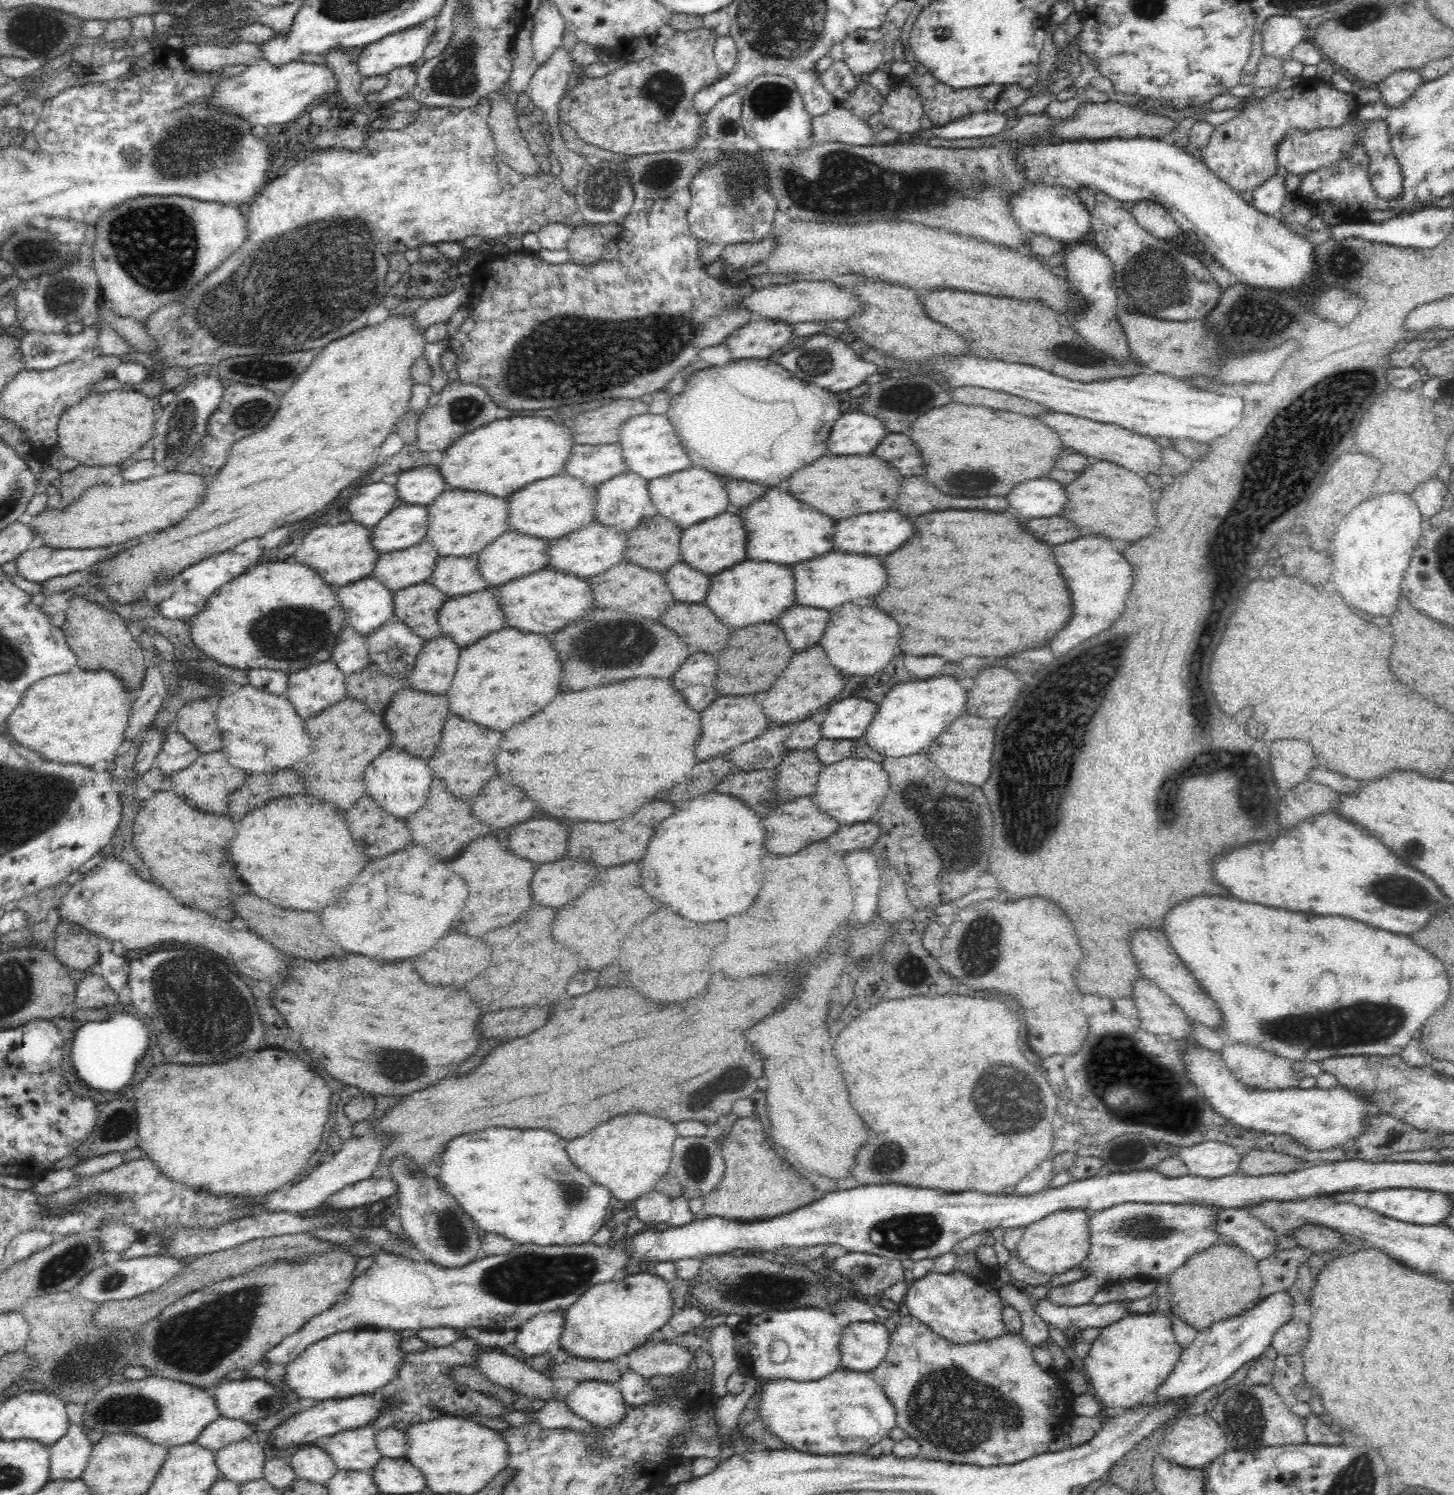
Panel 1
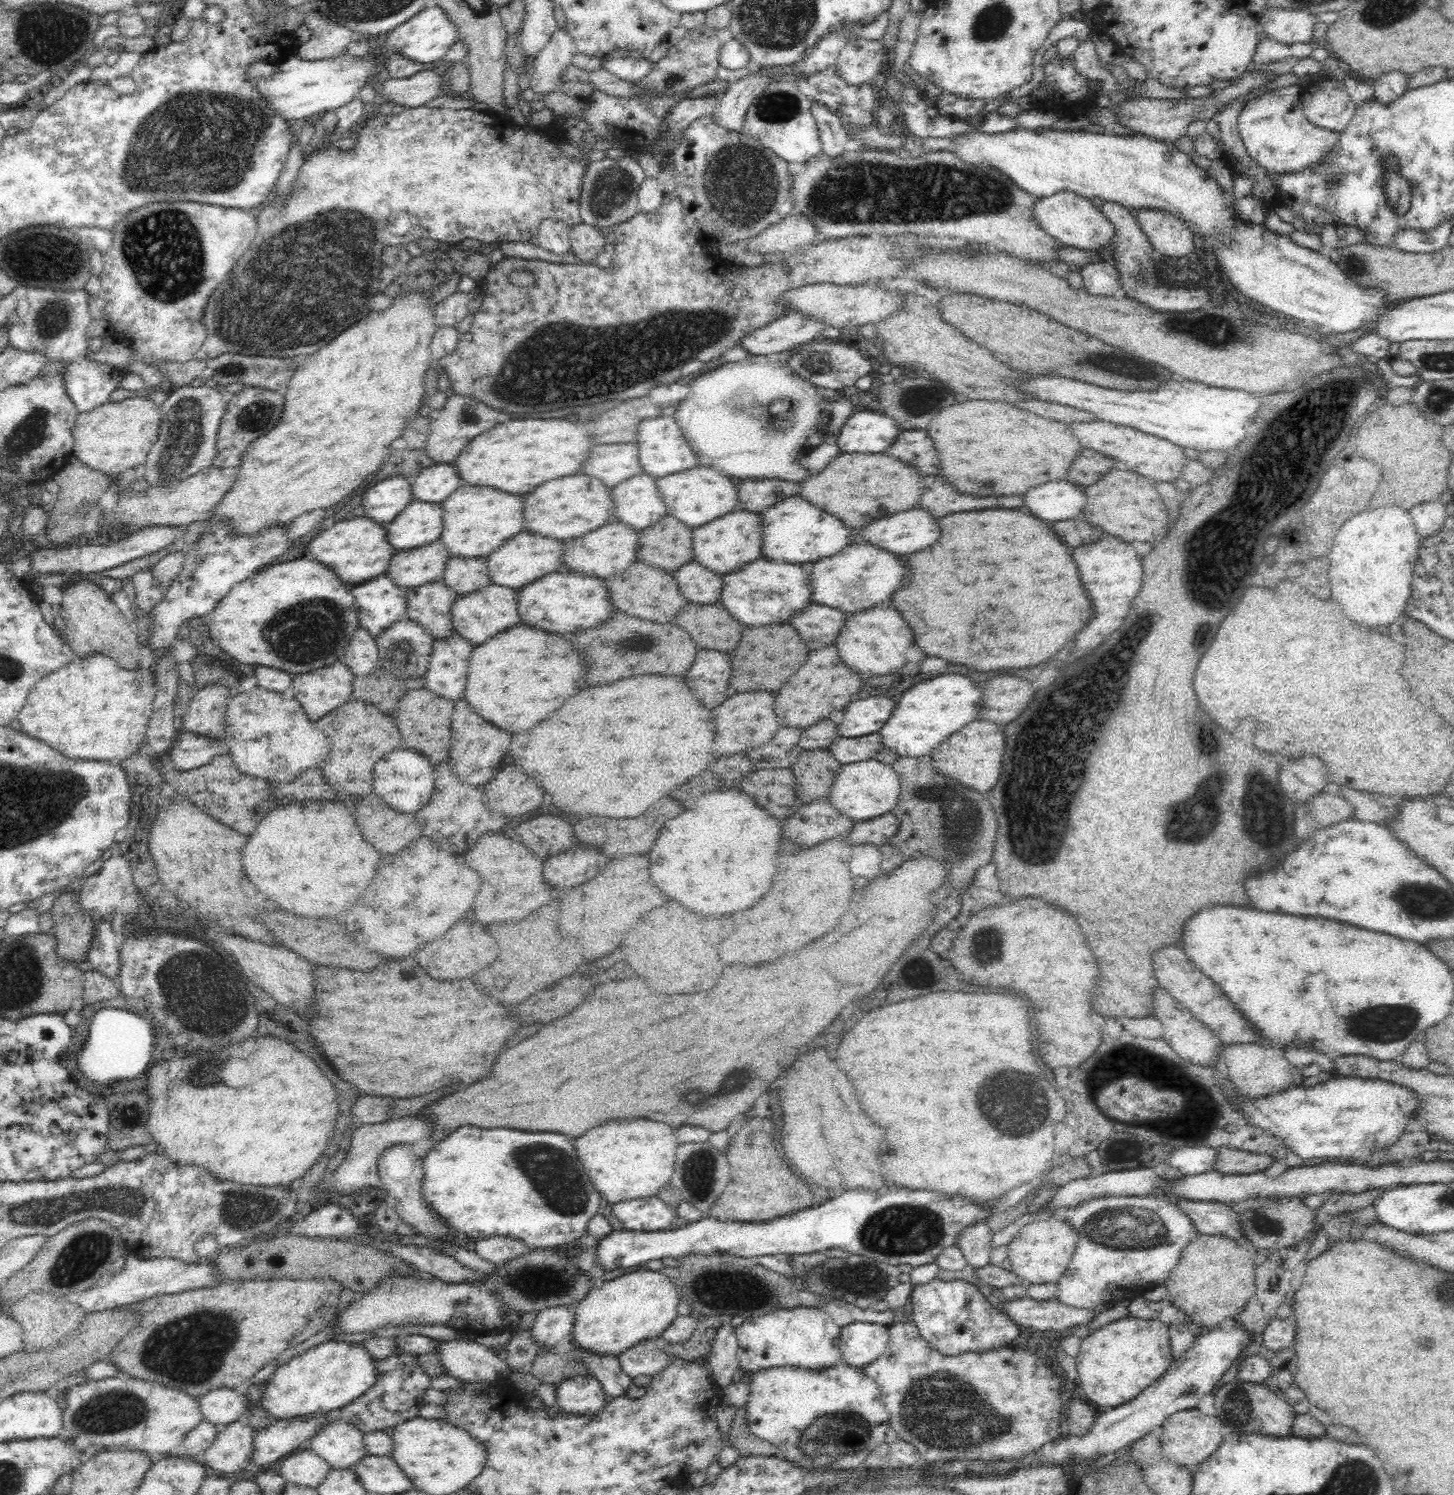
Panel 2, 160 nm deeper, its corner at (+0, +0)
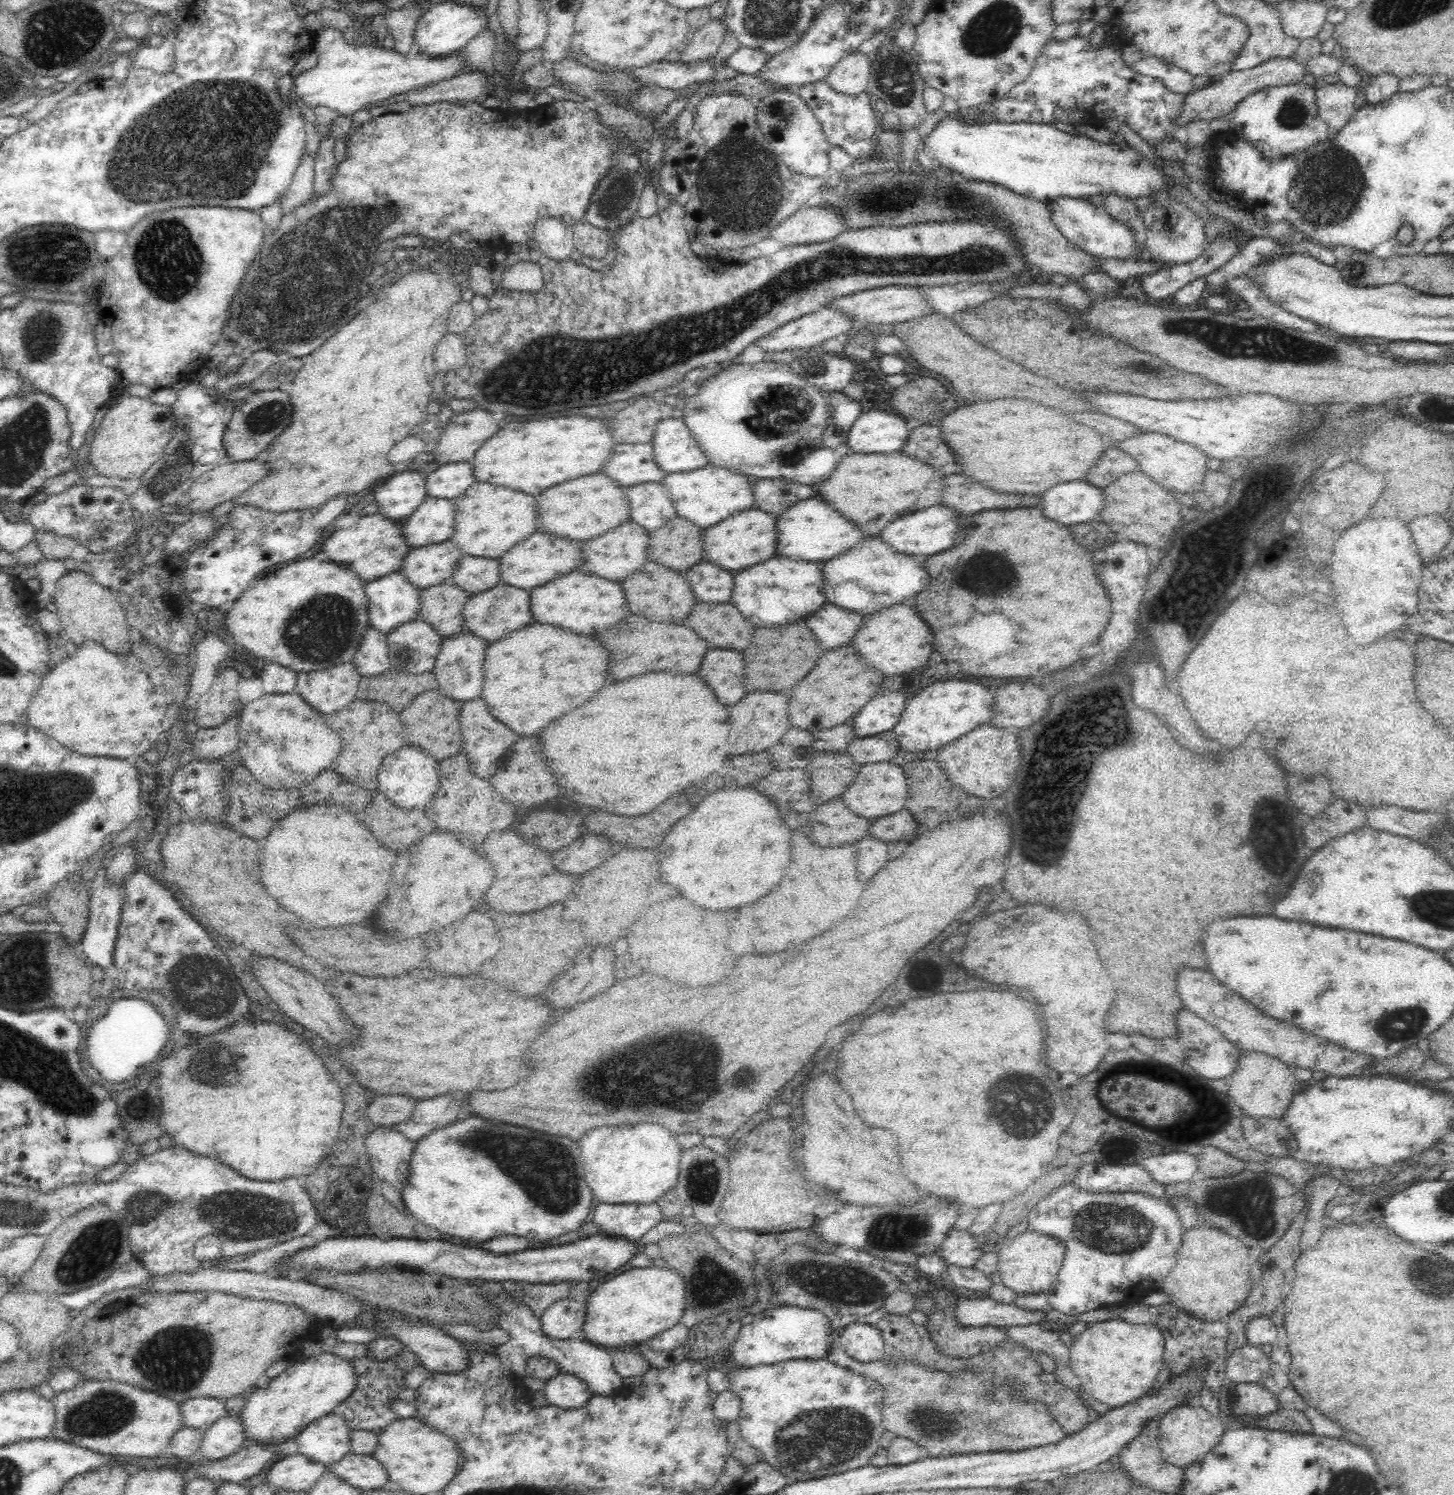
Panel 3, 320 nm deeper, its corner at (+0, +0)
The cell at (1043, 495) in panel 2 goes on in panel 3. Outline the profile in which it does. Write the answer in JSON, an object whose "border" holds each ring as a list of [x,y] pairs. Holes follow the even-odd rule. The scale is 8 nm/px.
{"border":[[[1085,480],[1056,484],[1043,494],[1041,502],[1040,509],[1048,518],[1066,526],[1090,522],[1104,508],[1102,490]]]}

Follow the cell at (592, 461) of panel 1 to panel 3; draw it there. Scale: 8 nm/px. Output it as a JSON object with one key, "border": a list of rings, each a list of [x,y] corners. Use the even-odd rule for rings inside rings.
{"border":[[[651,442],[616,444],[614,456],[610,457],[610,462],[602,468],[602,472],[626,488],[642,483],[661,484],[666,473],[658,467],[653,454]]]}

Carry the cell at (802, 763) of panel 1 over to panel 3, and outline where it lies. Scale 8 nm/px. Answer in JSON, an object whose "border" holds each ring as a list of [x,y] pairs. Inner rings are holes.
{"border":[[[830,750],[819,751],[808,765],[811,780],[811,797],[816,805],[826,804],[833,798],[842,796],[843,792],[854,782],[861,765],[855,763],[846,752],[838,753]]]}

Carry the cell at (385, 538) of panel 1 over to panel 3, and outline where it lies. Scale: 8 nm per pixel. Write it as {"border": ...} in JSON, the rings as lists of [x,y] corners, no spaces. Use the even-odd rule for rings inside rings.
{"border":[[[426,497],[402,522],[403,534],[412,549],[451,540],[456,508],[452,500]]]}

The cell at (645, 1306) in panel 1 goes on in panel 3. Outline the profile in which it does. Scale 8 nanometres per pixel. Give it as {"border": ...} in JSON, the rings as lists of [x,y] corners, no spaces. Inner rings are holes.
{"border":[[[668,1266],[632,1268],[597,1287],[586,1299],[586,1341],[607,1350],[649,1340],[680,1322],[688,1308],[685,1282]]]}

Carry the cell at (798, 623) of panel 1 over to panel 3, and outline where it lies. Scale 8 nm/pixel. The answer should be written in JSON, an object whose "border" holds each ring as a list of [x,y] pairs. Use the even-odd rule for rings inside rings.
{"border":[[[826,604],[822,610],[814,612],[806,624],[812,628],[822,648],[832,650],[852,642],[854,634],[862,626],[862,616],[864,615]]]}

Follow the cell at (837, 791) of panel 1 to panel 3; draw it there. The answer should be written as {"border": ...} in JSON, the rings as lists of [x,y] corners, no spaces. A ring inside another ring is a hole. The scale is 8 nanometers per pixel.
{"border":[[[888,762],[861,765],[854,782],[843,792],[846,808],[868,819],[879,819],[904,809],[909,784],[901,766]]]}

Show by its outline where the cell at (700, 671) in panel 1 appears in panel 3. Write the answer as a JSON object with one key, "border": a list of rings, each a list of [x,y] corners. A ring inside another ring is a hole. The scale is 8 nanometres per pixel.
{"border":[[[710,650],[706,660],[702,662],[702,668],[698,670],[698,676],[710,688],[714,688],[719,702],[723,705],[733,705],[746,695],[746,692],[742,692],[738,700],[722,698],[726,696],[726,690],[730,688],[728,680],[744,676],[744,660],[742,660],[742,654],[738,654],[736,650]]]}

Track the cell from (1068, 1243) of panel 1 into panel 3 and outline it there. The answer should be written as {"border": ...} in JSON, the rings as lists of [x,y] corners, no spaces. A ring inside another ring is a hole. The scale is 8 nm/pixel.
{"border":[[[1030,1230],[1006,1239],[996,1253],[998,1255],[996,1270],[1000,1272],[1001,1283],[1016,1295],[1048,1291],[1057,1280],[1057,1274],[1064,1260],[1062,1243]]]}

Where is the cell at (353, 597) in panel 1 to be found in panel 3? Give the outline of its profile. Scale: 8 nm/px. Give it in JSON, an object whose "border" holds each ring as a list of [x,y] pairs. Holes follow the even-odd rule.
{"border":[[[400,572],[374,579],[366,584],[369,624],[389,635],[401,624],[419,618],[419,588],[414,588]]]}

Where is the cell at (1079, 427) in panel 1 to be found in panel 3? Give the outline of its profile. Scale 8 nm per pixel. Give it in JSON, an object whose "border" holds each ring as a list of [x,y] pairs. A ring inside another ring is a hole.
{"border":[[[1142,434],[1130,440],[1124,440],[1118,444],[1118,448],[1128,452],[1134,460],[1138,460],[1140,470],[1154,478],[1158,484],[1166,486],[1166,490],[1176,490],[1176,492],[1201,492],[1202,488],[1196,488],[1198,484],[1204,482],[1204,474],[1208,470],[1206,466],[1206,456],[1198,452],[1196,446],[1184,444],[1178,440],[1172,440],[1162,434]]]}

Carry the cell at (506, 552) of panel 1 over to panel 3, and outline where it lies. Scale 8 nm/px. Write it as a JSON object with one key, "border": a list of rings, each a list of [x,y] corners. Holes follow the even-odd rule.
{"border":[[[534,534],[534,536],[529,537],[526,542],[518,544],[500,558],[501,580],[504,584],[524,590],[532,590],[537,586],[549,583],[550,580],[556,580],[558,576],[564,576],[568,572],[578,570],[578,566],[582,564],[580,542],[550,534]]]}

